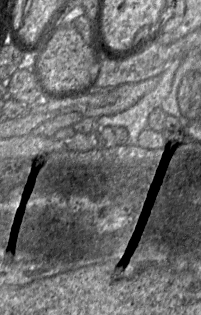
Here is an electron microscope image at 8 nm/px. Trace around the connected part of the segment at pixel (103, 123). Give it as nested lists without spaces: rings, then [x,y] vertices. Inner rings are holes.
[[[173,61],[164,72],[159,75],[159,83],[149,93],[144,95],[137,103],[123,112],[106,115],[96,119],[98,128],[124,127],[128,131],[127,145],[137,145],[140,133],[148,127],[150,113],[161,106],[168,97],[174,74],[180,61]]]

